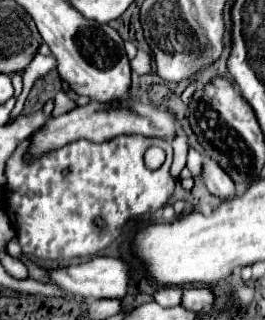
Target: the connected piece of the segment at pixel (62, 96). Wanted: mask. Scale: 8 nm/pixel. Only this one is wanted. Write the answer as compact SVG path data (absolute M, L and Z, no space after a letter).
M60 91L60 93L56 93L56 107L54 107L54 115L62 115L62 113L68 113L68 111L72 111L76 107L76 103L64 93L64 91Z

